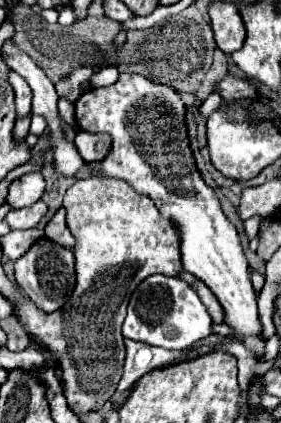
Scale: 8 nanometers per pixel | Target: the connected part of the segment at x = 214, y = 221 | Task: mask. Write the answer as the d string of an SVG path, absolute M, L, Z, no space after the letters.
M121 74L115 84L105 86L105 88L93 88L81 94L79 100L75 102L75 118L83 132L91 132L91 134L107 132L113 142L107 158L103 162L93 162L89 166L99 170L97 172L99 176L111 176L111 178L121 178L129 182L135 190L153 198L161 214L165 218L171 218L177 224L181 232L183 268L213 290L213 294L219 298L225 310L225 324L229 324L235 330L233 334L237 338L243 338L243 344L249 350L253 350L255 356L259 358L263 354L265 340L259 336L261 326L259 326L259 314L257 314L257 296L251 286L245 252L241 248L237 230L233 228L233 224L227 220L227 216L221 210L215 190L203 182L201 174L195 168L195 160L189 148L189 138L187 138L187 128L185 128L185 104L179 98L179 94L169 86L155 84L143 78L141 74Z

